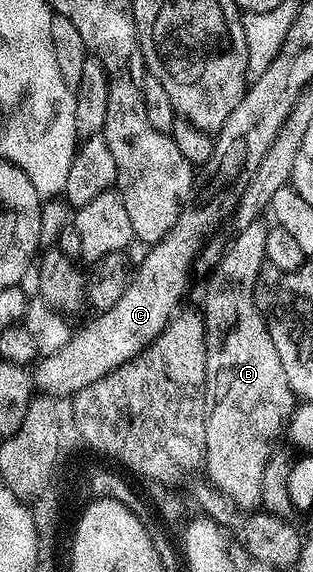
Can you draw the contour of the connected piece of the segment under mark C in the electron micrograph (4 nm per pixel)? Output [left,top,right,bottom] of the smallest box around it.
[29,153,259,401]

